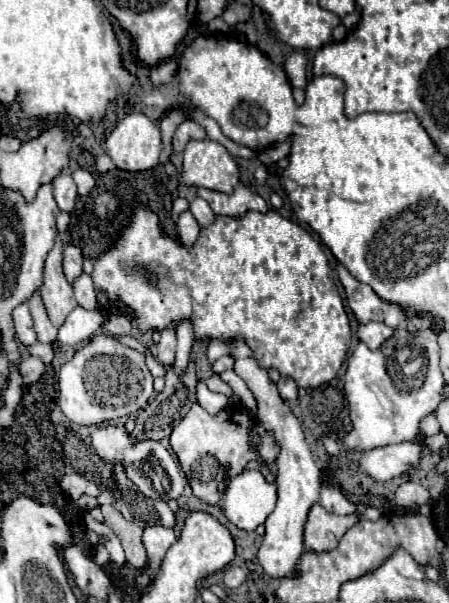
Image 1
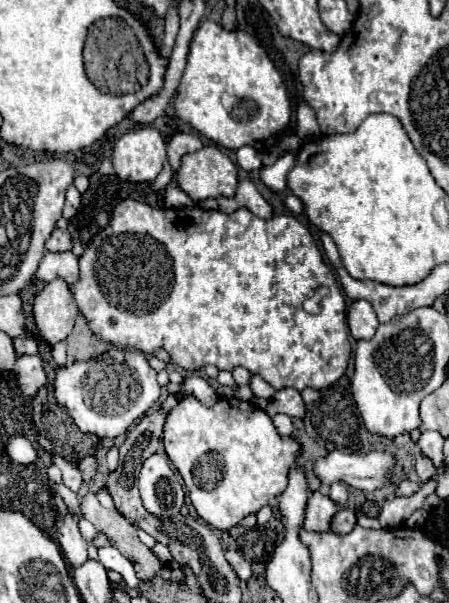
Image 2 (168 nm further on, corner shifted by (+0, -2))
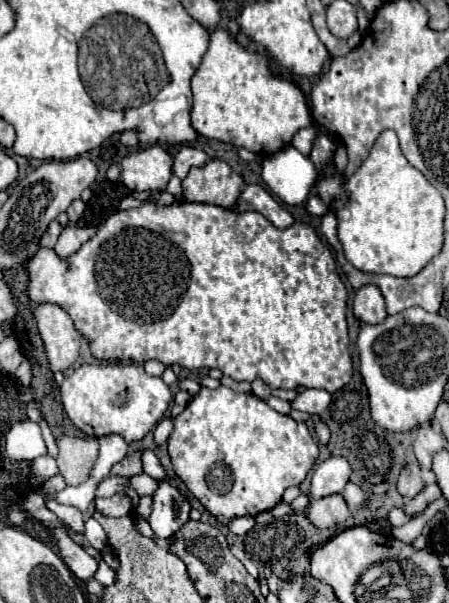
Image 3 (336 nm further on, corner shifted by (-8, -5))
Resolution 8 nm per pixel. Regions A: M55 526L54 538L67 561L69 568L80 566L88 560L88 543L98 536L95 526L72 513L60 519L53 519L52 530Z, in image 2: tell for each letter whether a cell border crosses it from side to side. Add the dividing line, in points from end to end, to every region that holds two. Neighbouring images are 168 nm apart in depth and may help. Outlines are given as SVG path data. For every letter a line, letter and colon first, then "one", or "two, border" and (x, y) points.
A: two, border (80, 518), (77, 521), (77, 527), (80, 534), (88, 542)

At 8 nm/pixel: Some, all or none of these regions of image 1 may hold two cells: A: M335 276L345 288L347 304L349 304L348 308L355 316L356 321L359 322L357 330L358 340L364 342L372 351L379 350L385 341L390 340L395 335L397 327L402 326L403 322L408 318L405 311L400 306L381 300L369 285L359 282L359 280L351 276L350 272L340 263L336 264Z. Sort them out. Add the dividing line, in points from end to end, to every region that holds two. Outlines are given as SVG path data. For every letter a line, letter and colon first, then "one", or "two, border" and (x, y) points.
A: two, border (358, 324), (379, 321), (396, 328)

